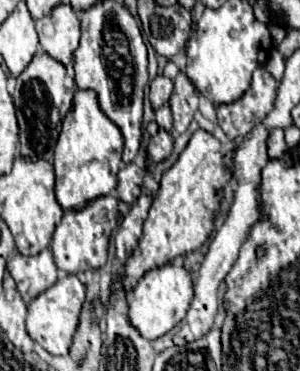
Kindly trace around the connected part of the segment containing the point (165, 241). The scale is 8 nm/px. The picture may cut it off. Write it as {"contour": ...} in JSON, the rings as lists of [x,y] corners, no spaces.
{"contour":[[[197,130],[179,160],[163,174],[161,186],[155,194],[155,202],[149,210],[149,216],[143,224],[143,236],[137,246],[127,254],[125,262],[121,262],[109,284],[109,294],[117,290],[125,290],[131,296],[137,282],[155,268],[173,264],[179,256],[185,256],[207,240],[213,228],[213,210],[217,206],[217,190],[229,178],[229,158],[221,152],[219,140],[203,130]]]}

